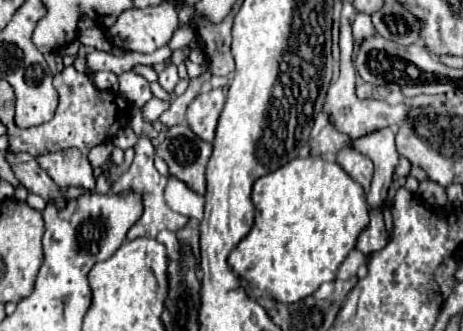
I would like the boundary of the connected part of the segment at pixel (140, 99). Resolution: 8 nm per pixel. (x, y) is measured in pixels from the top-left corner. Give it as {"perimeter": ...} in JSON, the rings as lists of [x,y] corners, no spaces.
{"perimeter":[[[126,71],[126,73],[120,75],[120,95],[122,95],[132,107],[142,107],[144,103],[148,103],[148,101],[152,99],[150,83],[148,83],[144,77]]]}

